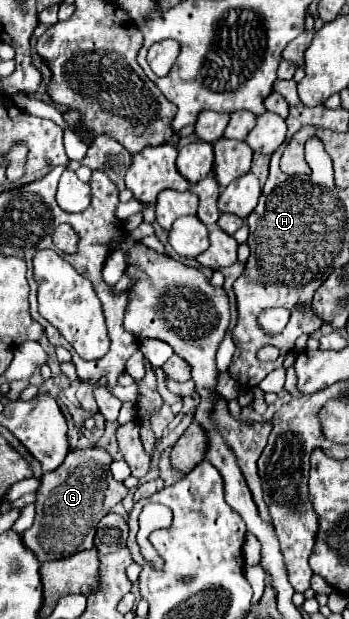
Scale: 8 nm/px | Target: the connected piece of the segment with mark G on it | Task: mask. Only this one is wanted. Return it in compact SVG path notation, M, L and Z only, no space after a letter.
M75 448L67 454L65 462L41 476L41 486L37 488L37 516L29 530L23 532L23 542L31 548L41 562L67 558L75 552L93 546L93 536L99 520L127 496L123 482L115 482L109 464L111 454L103 448Z

